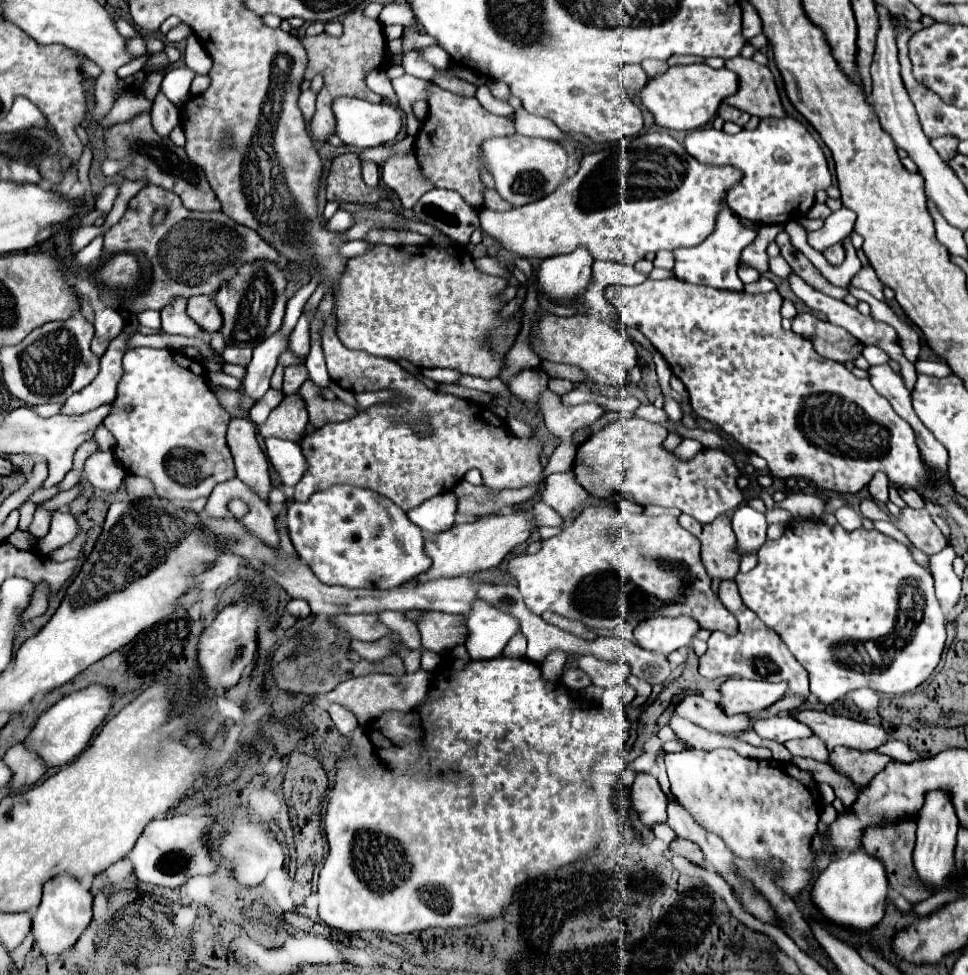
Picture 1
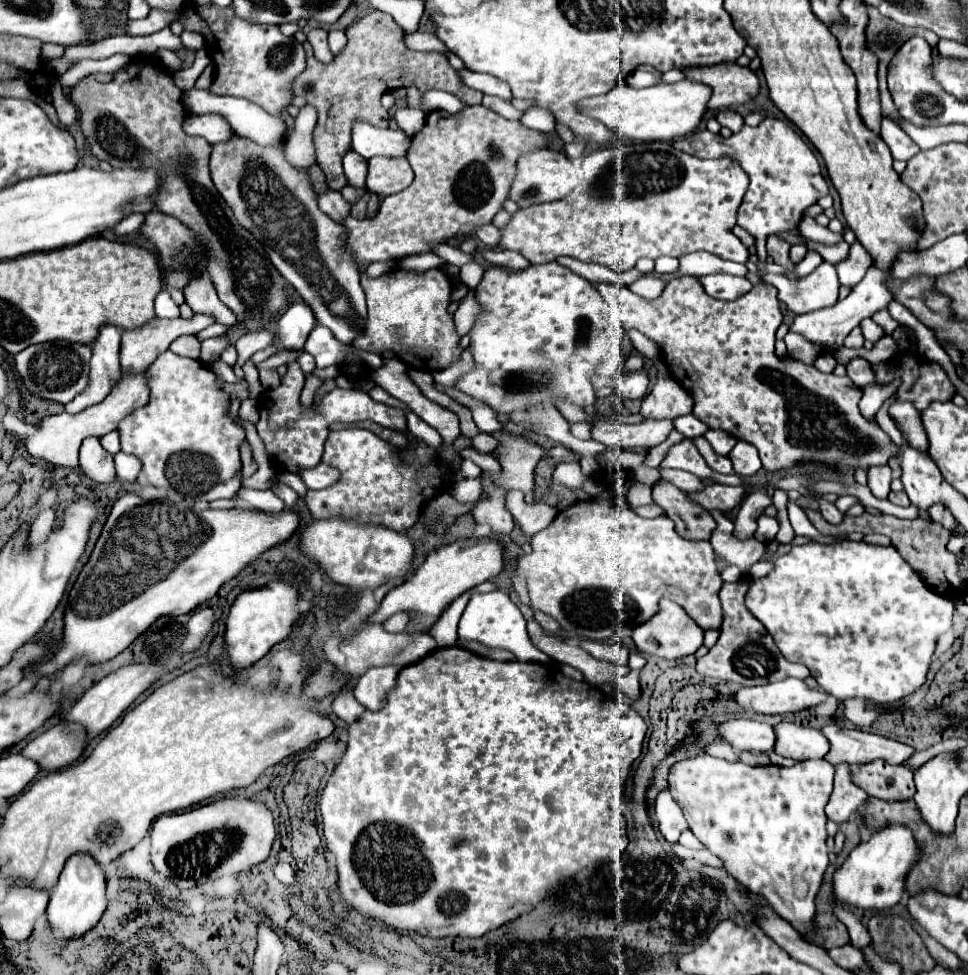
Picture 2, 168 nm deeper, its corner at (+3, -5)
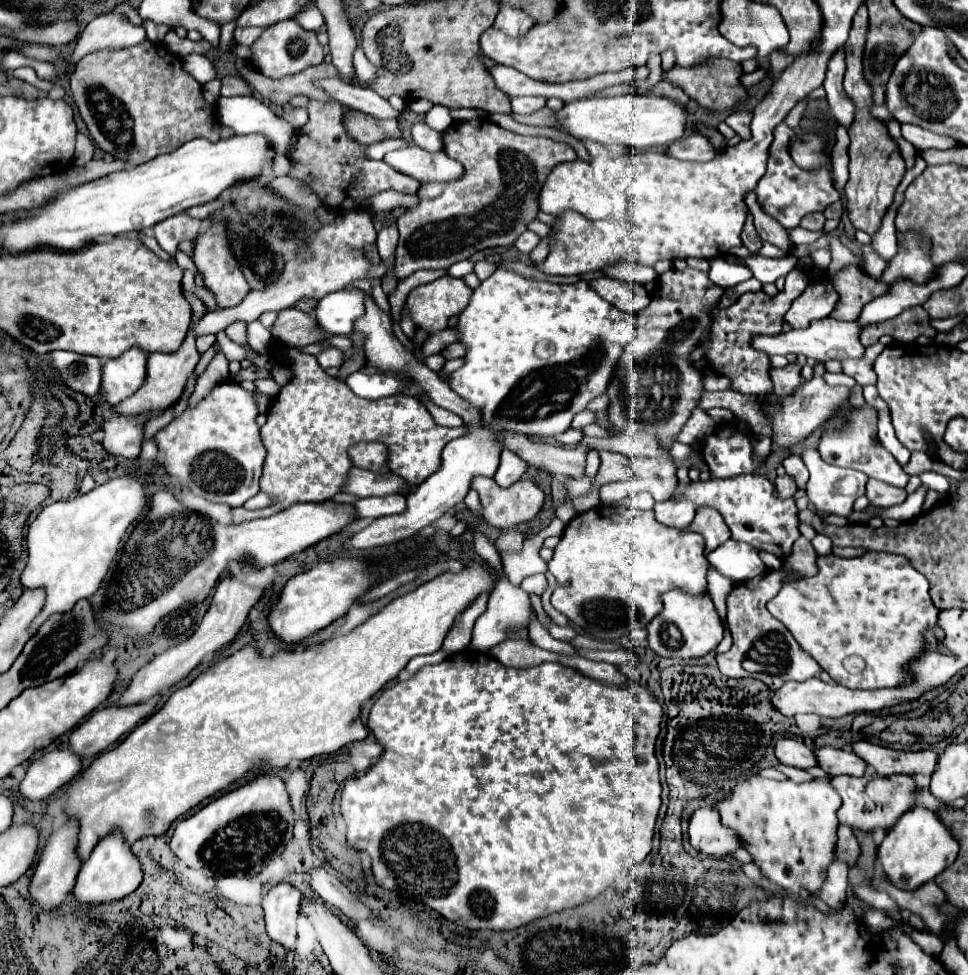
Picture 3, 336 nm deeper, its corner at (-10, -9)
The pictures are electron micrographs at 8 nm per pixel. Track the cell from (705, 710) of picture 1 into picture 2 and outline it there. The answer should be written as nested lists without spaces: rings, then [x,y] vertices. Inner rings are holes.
[[[735,717],[719,723],[717,731],[721,741],[729,743],[737,751],[761,751],[761,753],[773,751],[773,741],[775,741],[773,727],[769,727],[767,723]]]

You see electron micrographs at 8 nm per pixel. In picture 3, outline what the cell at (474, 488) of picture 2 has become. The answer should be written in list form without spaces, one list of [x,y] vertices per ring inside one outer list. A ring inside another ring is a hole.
[[[504,449],[502,451],[502,459],[500,459],[500,467],[494,475],[494,481],[498,485],[504,485],[504,487],[510,487],[512,483],[516,483],[518,479],[522,479],[522,475],[528,471],[528,465],[526,461],[522,461],[516,453]]]

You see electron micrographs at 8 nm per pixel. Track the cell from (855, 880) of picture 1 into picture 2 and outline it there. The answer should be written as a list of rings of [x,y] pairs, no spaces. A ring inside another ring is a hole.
[[[903,825],[885,827],[871,835],[869,841],[859,843],[843,865],[833,875],[833,893],[839,903],[853,905],[857,909],[871,911],[889,911],[903,899],[905,873],[909,873],[911,865],[919,855],[913,833]]]

